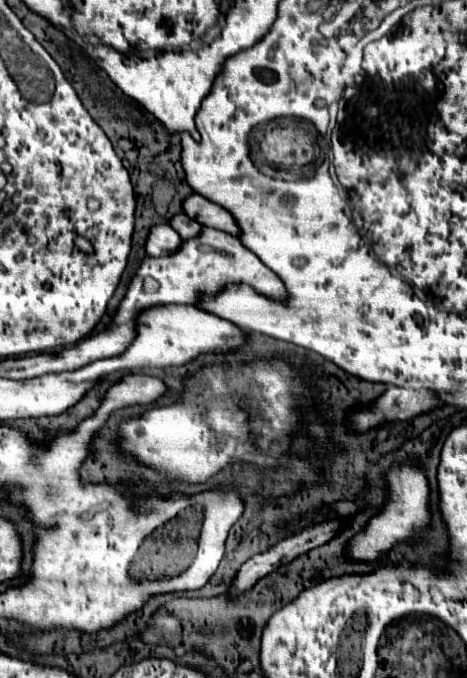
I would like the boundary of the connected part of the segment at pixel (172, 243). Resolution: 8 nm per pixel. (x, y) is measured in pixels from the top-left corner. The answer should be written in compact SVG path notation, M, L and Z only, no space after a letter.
M154 226L146 242L146 252L148 256L168 256L180 246L182 246L182 238L178 236L178 232L174 232L172 226L158 226L158 228Z

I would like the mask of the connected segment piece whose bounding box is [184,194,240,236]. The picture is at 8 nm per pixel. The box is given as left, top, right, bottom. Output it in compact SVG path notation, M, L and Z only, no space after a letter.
M200 194L188 196L184 200L184 210L190 218L200 222L202 226L210 226L210 228L228 232L232 236L240 236L240 228L238 228L236 220L232 218L232 214L228 210L224 210L222 206L202 198Z

